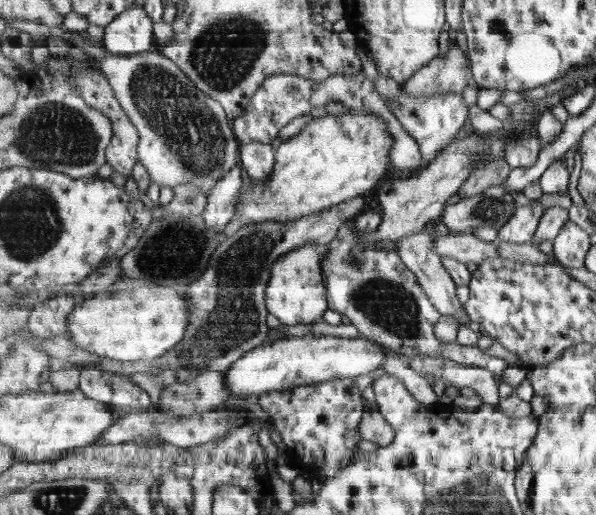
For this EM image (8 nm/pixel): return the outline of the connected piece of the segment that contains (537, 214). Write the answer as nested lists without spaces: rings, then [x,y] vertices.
[[[530,202],[529,205],[516,208],[510,220],[498,232],[496,242],[500,240],[516,244],[533,242],[546,211],[547,208],[538,202]]]

